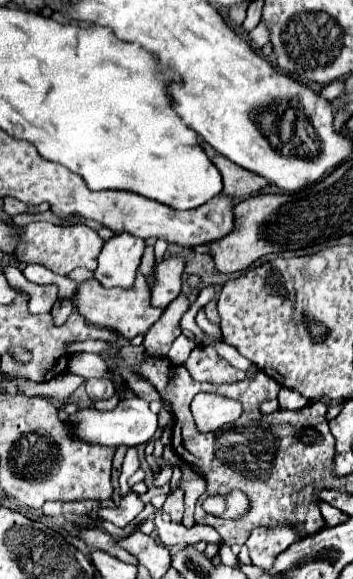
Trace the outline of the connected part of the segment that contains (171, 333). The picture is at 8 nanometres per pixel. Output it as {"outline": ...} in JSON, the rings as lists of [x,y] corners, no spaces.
{"outline":[[[179,293],[179,297],[175,301],[171,301],[171,305],[165,309],[163,317],[145,335],[143,347],[145,347],[147,355],[151,355],[151,357],[167,357],[169,347],[181,335],[179,319],[187,309],[189,309],[189,299],[187,299],[185,293]]]}

